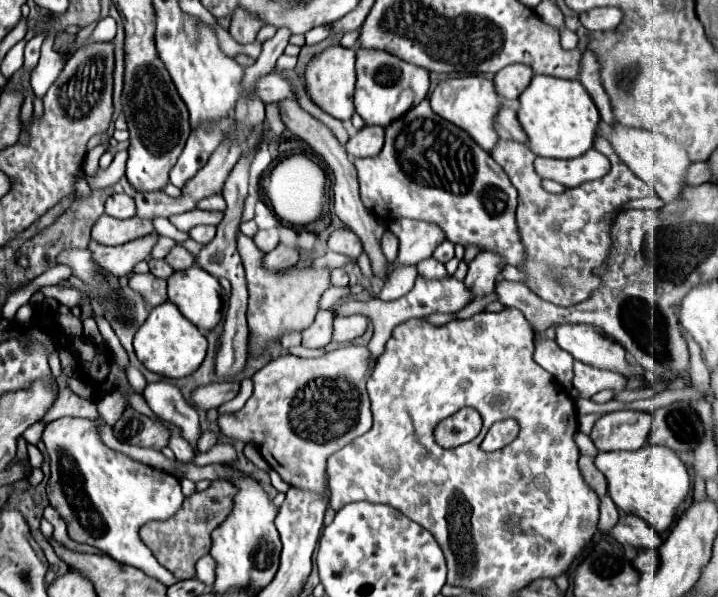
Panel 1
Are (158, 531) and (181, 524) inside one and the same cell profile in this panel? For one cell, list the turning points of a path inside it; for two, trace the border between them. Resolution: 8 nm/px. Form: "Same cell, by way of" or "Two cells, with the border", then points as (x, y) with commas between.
Same cell, by way of (171, 529)

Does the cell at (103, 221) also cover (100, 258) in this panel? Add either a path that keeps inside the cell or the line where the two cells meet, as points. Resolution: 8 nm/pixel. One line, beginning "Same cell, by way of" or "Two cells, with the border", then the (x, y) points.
Two cells, with the border (91, 239), (106, 246), (121, 246), (126, 242), (132, 242), (132, 240), (156, 233)

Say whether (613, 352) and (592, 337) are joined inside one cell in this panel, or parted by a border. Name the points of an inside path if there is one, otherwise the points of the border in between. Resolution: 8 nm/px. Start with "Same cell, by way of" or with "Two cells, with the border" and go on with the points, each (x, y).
Same cell, by way of (612, 357)

